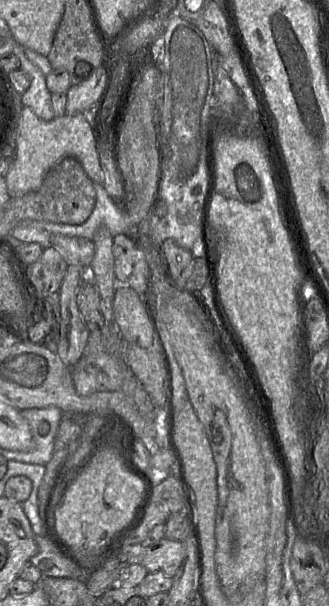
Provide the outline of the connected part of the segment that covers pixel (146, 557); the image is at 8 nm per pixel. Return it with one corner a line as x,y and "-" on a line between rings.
163,538
155,545
138,549
134,555
149,573
162,572
173,578
184,561
185,543

